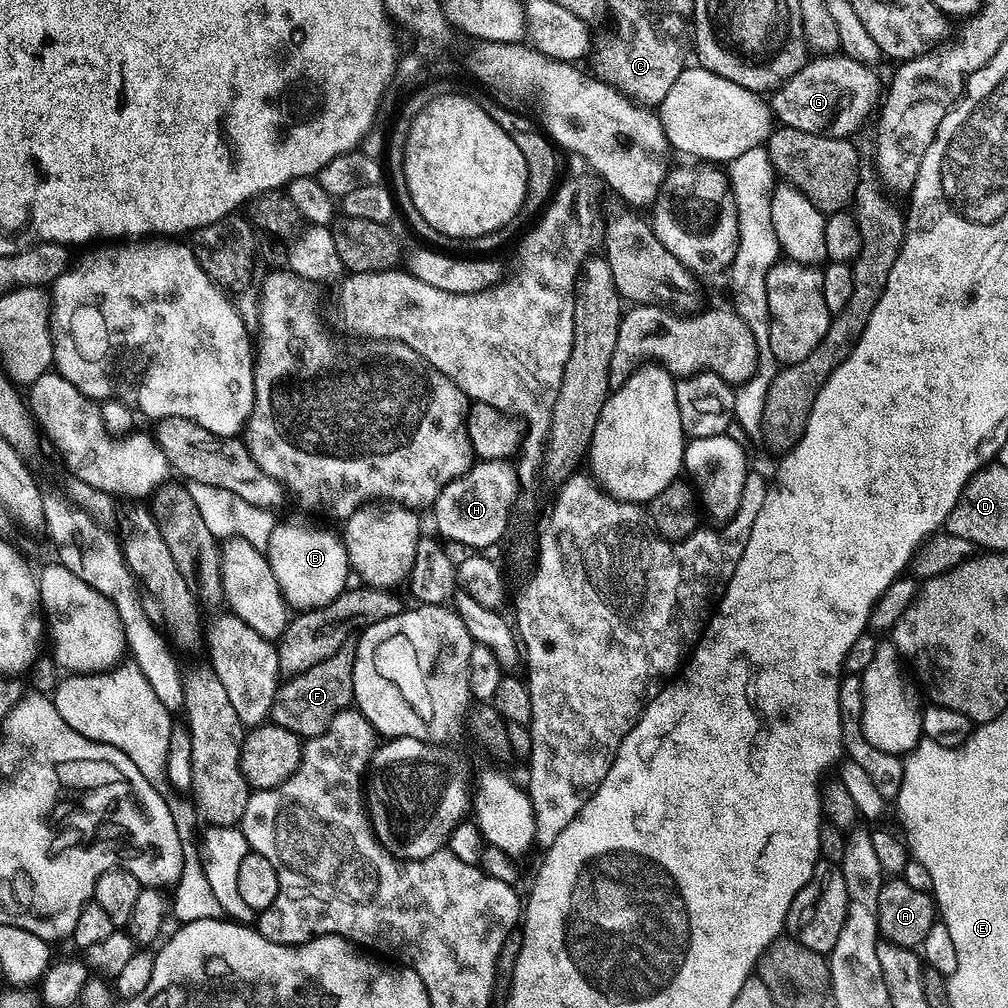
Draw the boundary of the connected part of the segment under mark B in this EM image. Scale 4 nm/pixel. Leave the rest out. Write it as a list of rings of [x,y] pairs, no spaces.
[[[299,515],[277,521],[264,553],[284,601],[291,609],[301,612],[321,607],[339,597],[347,587],[351,568],[343,539],[314,524],[311,517]]]

